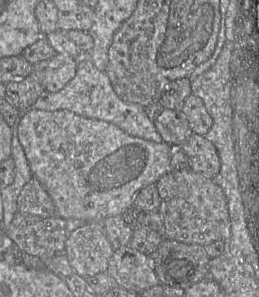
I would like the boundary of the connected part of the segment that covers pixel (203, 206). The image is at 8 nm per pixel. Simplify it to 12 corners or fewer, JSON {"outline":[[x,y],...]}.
{"outline":[[191,169],[155,183],[164,239],[226,241],[222,189]]}

